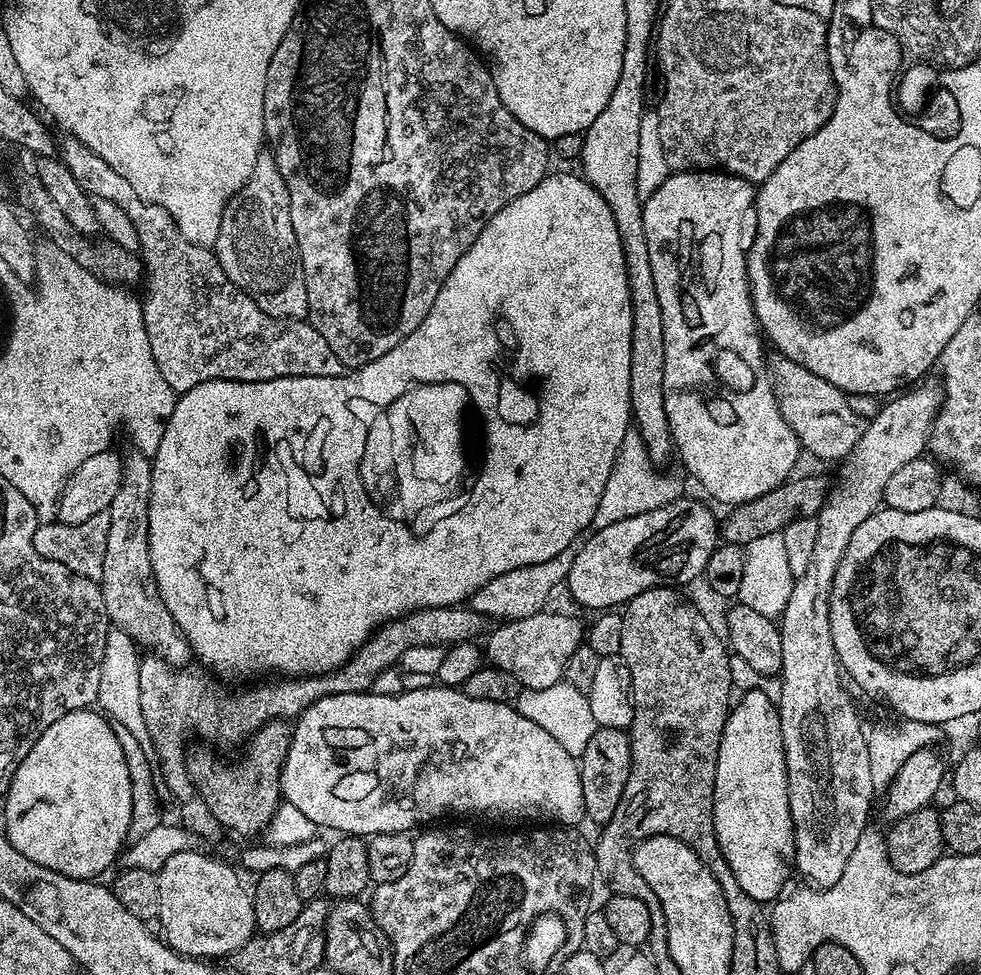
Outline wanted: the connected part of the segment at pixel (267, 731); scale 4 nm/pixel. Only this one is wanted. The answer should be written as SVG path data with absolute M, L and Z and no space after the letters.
M270 720L252 733L247 741L249 756L237 764L228 760L212 760L208 752L187 753L187 779L206 802L210 814L221 829L240 836L256 836L265 831L275 816L281 801L280 772L292 741L289 725L282 720Z

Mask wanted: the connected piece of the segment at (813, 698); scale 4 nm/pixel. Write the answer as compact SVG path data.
M920 382L915 386L909 387L907 391L903 394L905 396L897 395L895 398L897 400L889 399L887 402L889 404L884 404L880 408L880 413L877 414L876 417L871 421L870 419L867 421L867 424L864 427L864 433L862 434L862 438L858 440L858 446L854 446L854 450L851 454L846 457L846 459L839 465L840 468L840 481L833 483L831 485L830 491L828 493L828 497L826 498L826 502L824 503L824 508L820 511L819 516L816 517L816 521L818 522L818 543L814 545L814 555L810 558L810 566L806 569L806 574L802 574L801 576L795 577L794 583L792 585L792 593L790 594L790 602L786 602L786 610L784 611L784 615L779 617L778 627L780 630L780 637L782 638L782 666L780 667L780 671L778 673L780 679L780 698L778 701L778 707L780 709L780 725L782 726L782 738L784 739L784 757L786 758L786 770L788 771L788 797L790 798L790 814L792 815L792 829L794 830L794 846L796 847L796 858L794 861L794 868L797 873L801 872L802 875L805 876L807 883L809 885L815 886L817 889L821 888L829 888L830 886L834 886L834 882L838 882L838 878L842 878L842 870L846 870L846 862L850 862L850 854L854 854L854 846L858 846L858 838L862 838L862 834L869 827L868 824L868 815L872 812L872 798L874 798L874 791L871 786L871 778L870 778L870 767L869 767L869 755L867 753L867 742L865 740L866 732L863 728L860 729L860 716L856 713L856 708L852 705L852 700L848 697L848 692L844 689L844 684L840 681L840 676L842 677L842 669L840 667L840 659L836 657L836 643L834 642L834 638L832 637L832 631L830 630L830 594L832 593L832 587L834 586L834 582L836 581L836 575L838 574L838 566L842 562L842 558L846 554L846 546L850 546L850 542L854 538L854 530L858 530L858 526L862 526L862 522L866 522L866 518L870 518L871 516L876 515L878 509L881 505L884 504L884 491L886 490L886 482L890 482L890 478L901 466L906 466L906 462L914 462L915 460L921 459L925 455L926 449L928 448L928 435L932 433L932 423L936 421L936 415L940 412L940 401L942 399L942 388L939 383L936 384L924 384L928 382Z

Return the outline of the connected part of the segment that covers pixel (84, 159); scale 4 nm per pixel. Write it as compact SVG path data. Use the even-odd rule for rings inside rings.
M65 135L63 139L58 144L58 156L64 161L70 174L74 174L78 186L82 186L89 197L106 198L106 202L115 202L127 214L130 222L134 222L134 230L138 230L146 334L150 338L150 350L154 350L154 362L158 362L158 370L162 370L162 378L166 378L166 382L177 394L194 390L194 386L211 380L258 382L287 376L334 378L345 372L338 354L330 350L326 338L322 338L322 334L318 334L318 330L314 330L307 319L283 320L266 314L242 289L230 282L212 248L203 248L182 238L174 218L170 218L170 214L166 214L166 210L162 210L160 206L138 198L138 194L134 194L134 186L130 186L130 182L126 182L126 178L122 178L118 170L111 168L106 158L98 158L98 154L94 154L94 150L87 148L78 138Z

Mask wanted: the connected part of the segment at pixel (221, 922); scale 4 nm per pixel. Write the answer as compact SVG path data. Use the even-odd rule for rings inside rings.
M198 851L174 854L159 870L158 924L164 927L162 936L168 947L182 956L228 958L257 931L252 898L249 889L244 889L241 873L235 867L232 869L230 865Z

